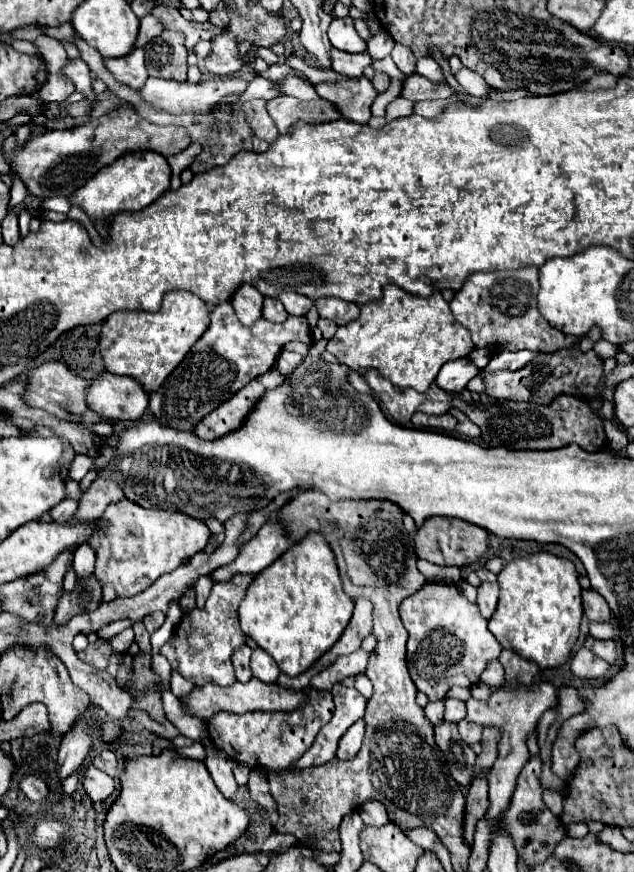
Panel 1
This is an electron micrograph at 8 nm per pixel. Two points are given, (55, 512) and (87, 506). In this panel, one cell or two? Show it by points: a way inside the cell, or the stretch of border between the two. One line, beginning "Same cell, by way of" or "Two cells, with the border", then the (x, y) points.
Two cells, with the border (68, 522), (74, 516), (74, 513), (78, 510), (78, 501)

